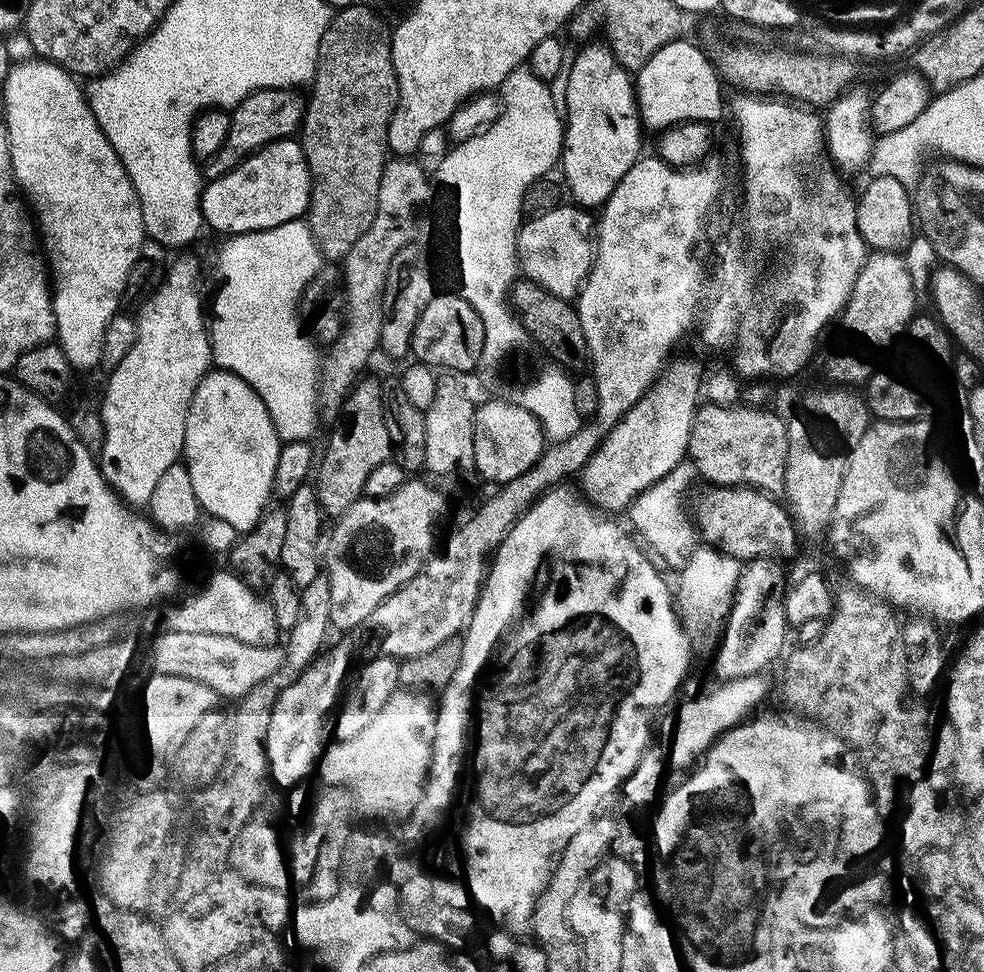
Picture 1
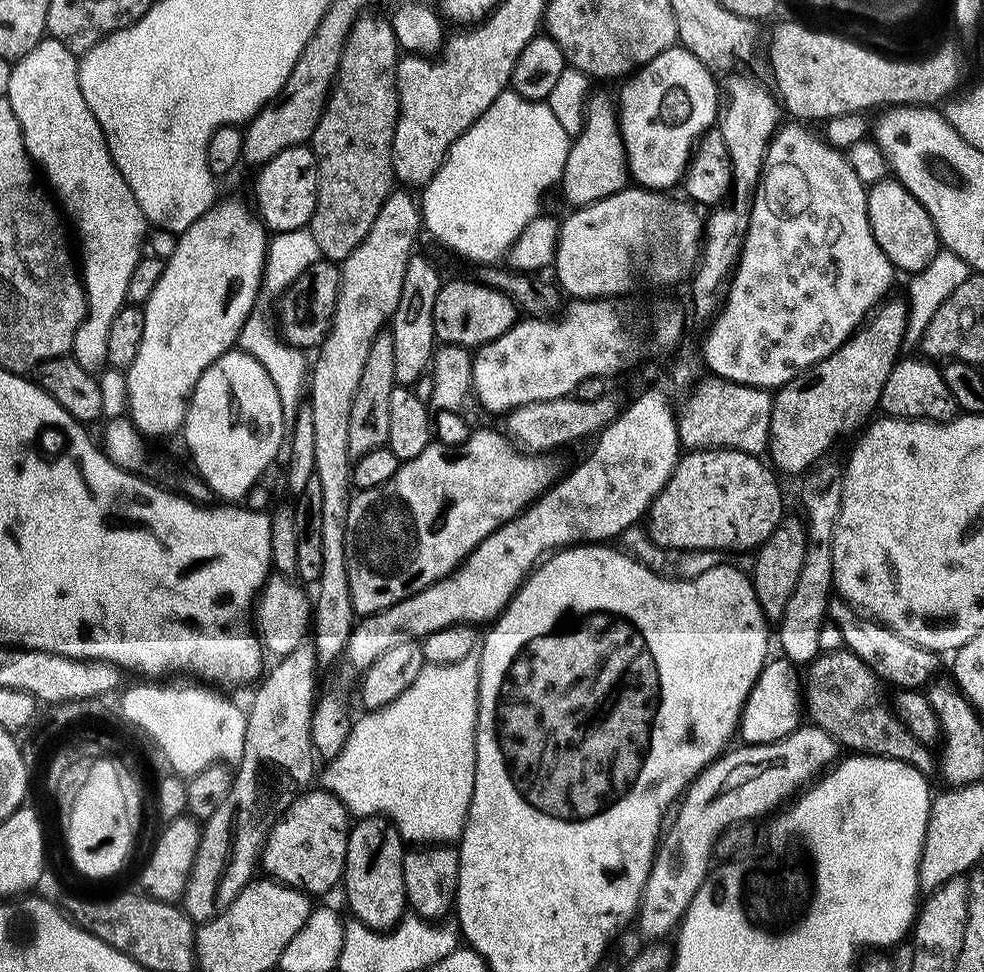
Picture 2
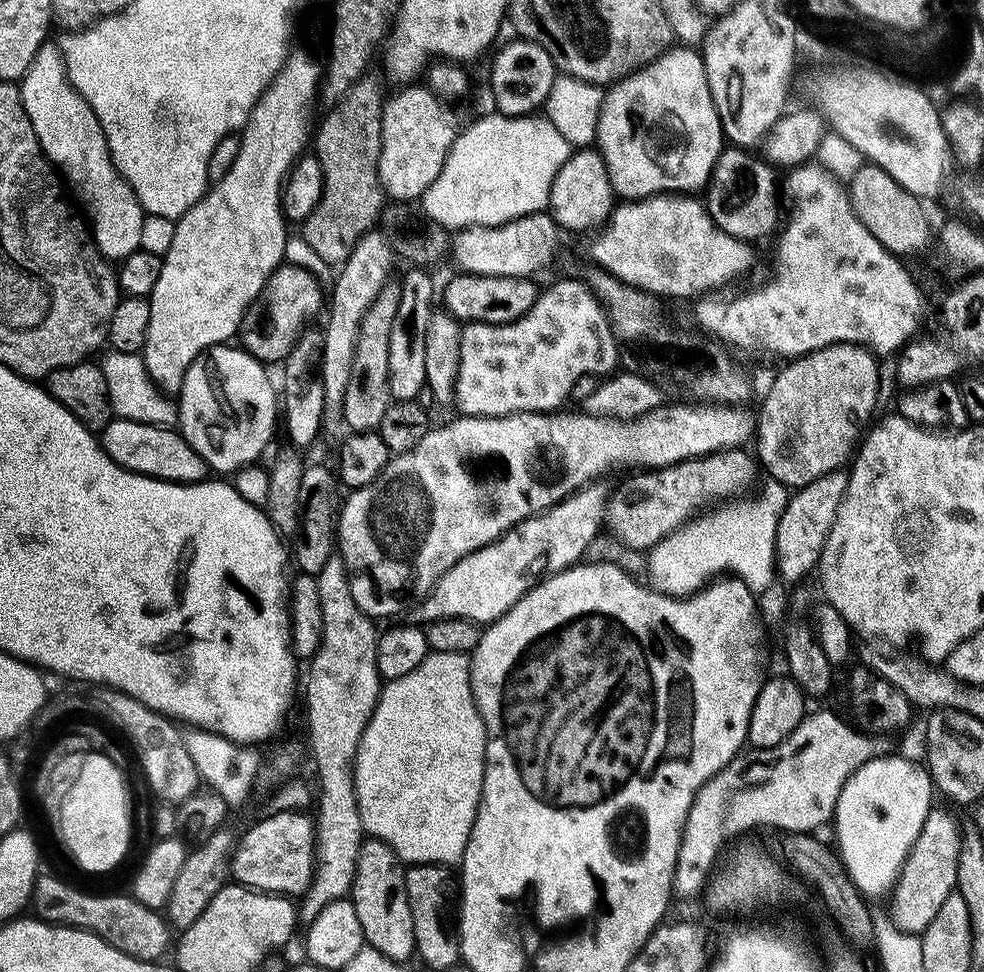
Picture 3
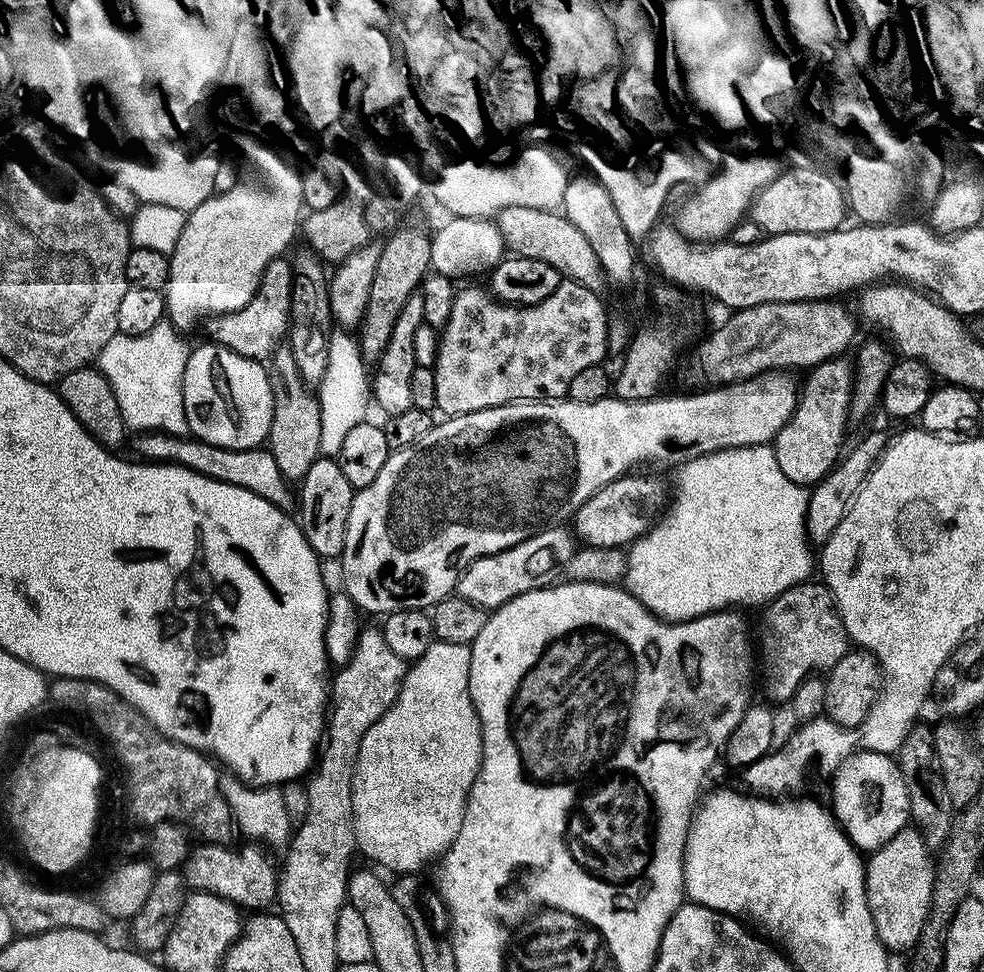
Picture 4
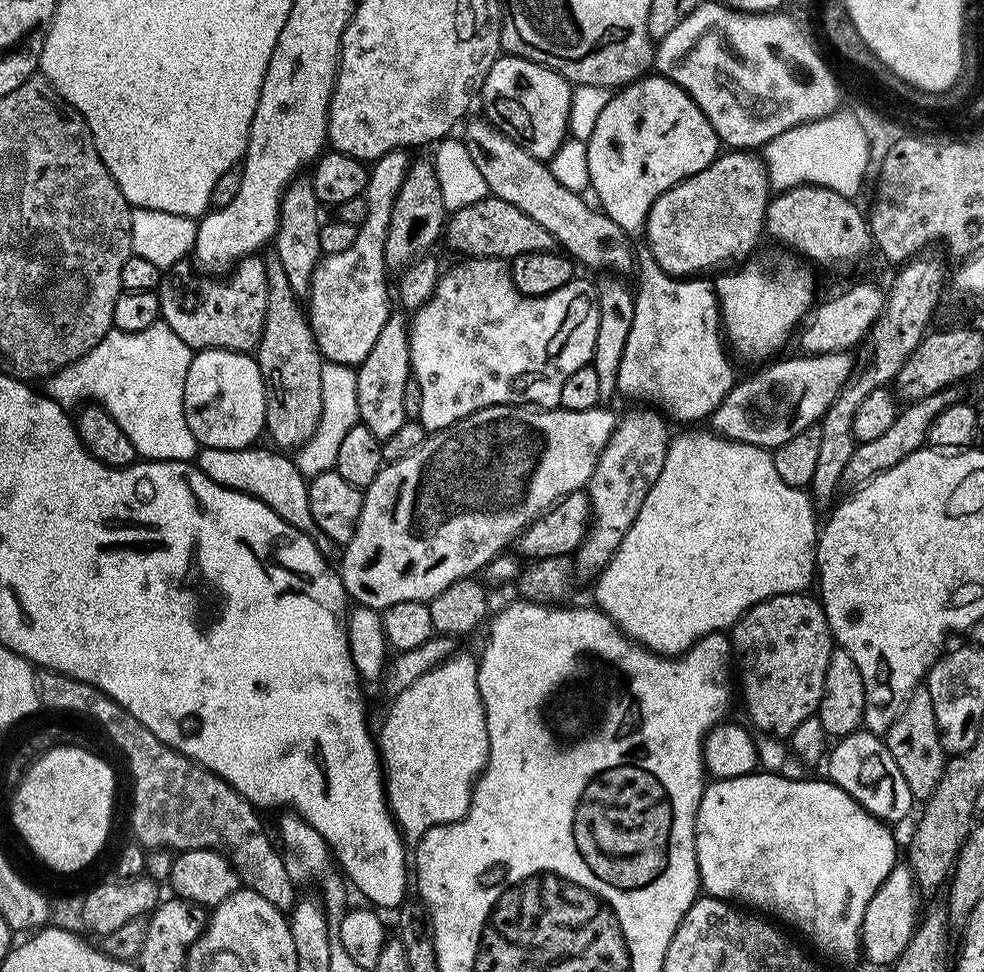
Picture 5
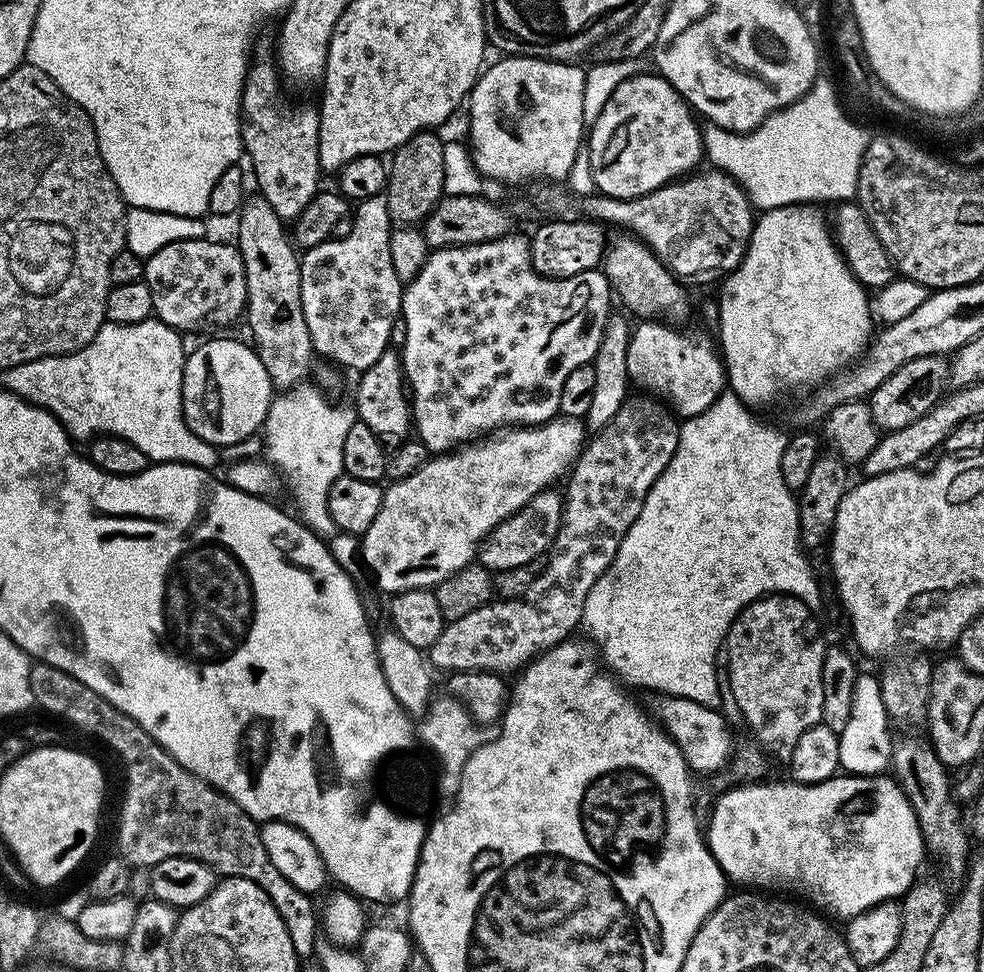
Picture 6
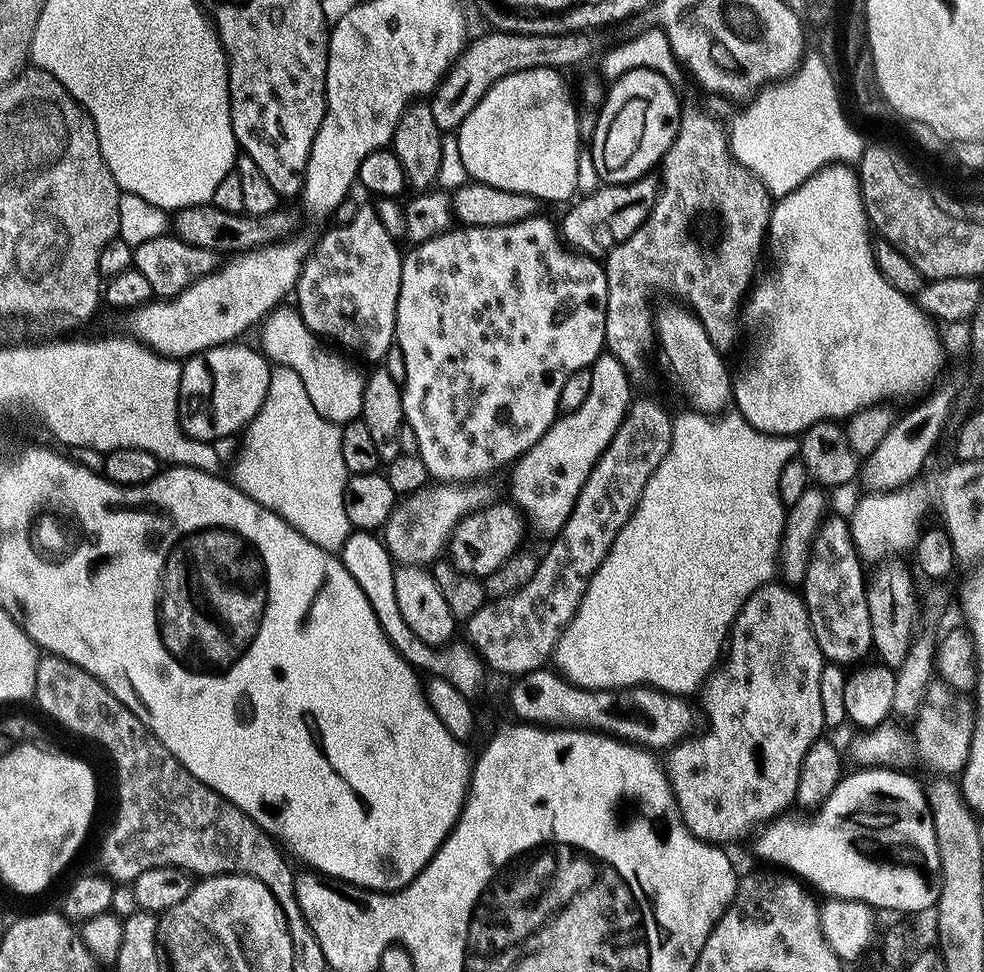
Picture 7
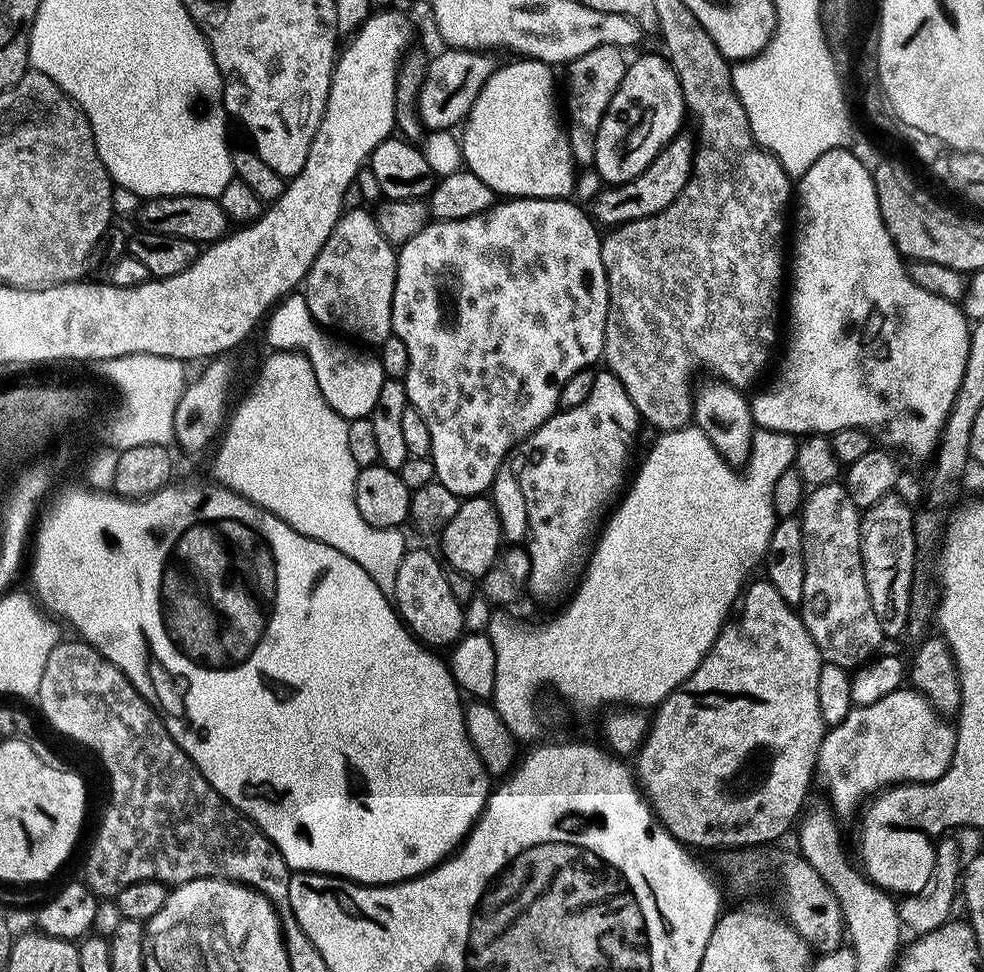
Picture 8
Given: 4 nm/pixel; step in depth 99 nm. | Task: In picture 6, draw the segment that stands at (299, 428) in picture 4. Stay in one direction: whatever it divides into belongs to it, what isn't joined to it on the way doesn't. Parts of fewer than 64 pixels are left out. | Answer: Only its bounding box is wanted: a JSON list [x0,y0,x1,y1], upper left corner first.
[234,194,314,390]

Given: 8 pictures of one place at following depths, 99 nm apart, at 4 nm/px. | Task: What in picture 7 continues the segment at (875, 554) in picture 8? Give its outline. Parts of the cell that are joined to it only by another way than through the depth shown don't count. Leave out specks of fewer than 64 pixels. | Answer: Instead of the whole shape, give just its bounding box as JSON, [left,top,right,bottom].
[867,562,918,670]

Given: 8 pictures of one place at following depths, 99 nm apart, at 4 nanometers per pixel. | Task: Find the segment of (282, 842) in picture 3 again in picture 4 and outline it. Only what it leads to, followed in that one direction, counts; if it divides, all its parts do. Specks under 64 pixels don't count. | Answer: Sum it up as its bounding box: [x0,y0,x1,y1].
[187,842,278,910]

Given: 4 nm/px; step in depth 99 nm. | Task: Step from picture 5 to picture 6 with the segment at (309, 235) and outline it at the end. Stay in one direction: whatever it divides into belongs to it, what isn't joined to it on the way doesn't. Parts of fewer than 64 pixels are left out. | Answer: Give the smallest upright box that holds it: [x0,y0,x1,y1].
[242,63,322,222]

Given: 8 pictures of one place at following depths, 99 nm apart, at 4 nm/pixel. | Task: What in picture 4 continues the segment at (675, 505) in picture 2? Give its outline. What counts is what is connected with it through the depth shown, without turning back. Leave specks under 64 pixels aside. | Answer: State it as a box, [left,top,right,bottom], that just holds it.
[574,474,666,548]

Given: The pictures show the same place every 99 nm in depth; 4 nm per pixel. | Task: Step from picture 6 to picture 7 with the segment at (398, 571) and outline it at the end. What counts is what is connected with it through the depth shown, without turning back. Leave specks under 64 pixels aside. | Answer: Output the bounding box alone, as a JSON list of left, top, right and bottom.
[382,482,493,566]

